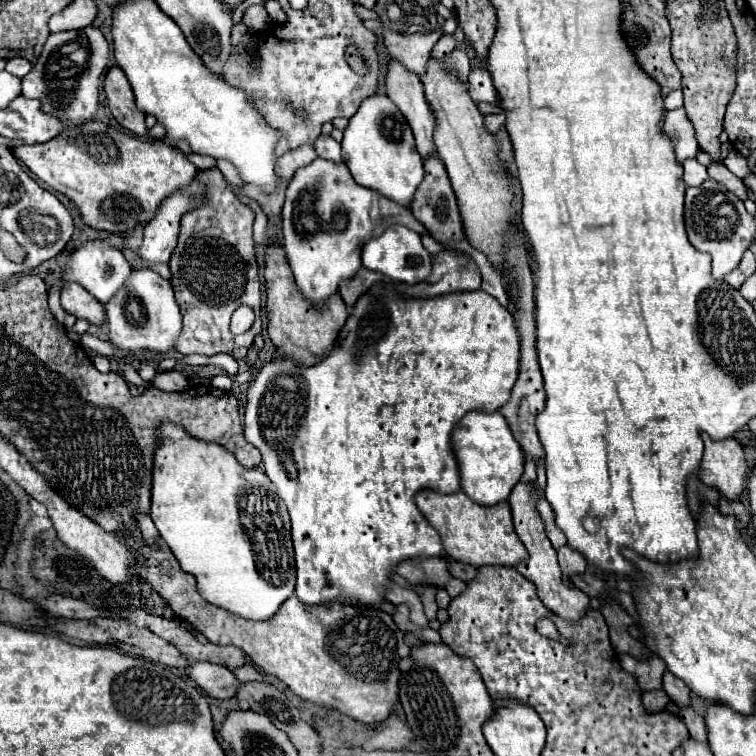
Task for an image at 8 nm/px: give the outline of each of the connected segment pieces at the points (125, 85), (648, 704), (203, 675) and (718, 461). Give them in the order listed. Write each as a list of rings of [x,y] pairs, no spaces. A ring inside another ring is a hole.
[[[111,67],[107,71],[103,89],[109,101],[109,109],[113,117],[117,119],[117,123],[135,135],[145,135],[147,133],[145,113],[137,109],[131,85],[119,67]]]
[[[663,689],[647,691],[647,693],[643,695],[643,705],[645,705],[645,709],[651,711],[651,713],[653,713],[653,711],[663,711],[669,701],[671,701],[671,699],[669,699],[669,695],[667,695]]]
[[[195,661],[191,663],[191,667],[187,667],[187,675],[211,697],[215,699],[231,699],[237,695],[237,687],[241,685],[237,681],[237,677],[215,663],[207,663],[207,661]]]
[[[701,433],[705,453],[699,465],[699,479],[705,485],[717,487],[727,499],[737,499],[747,485],[747,461],[741,445],[729,437],[713,441],[707,433]]]

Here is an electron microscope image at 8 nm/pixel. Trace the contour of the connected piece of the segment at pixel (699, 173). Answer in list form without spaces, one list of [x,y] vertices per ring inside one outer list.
[[[687,159],[687,161],[683,163],[683,167],[685,167],[683,181],[685,181],[689,187],[691,187],[691,185],[699,187],[699,185],[707,179],[707,167],[703,167],[697,159]]]

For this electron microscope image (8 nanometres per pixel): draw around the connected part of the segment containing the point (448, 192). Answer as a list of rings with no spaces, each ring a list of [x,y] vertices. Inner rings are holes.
[[[425,159],[425,179],[423,179],[421,187],[417,187],[417,195],[413,195],[411,211],[427,227],[427,231],[431,231],[433,239],[437,239],[441,243],[465,239],[459,209],[457,209],[457,199],[451,189],[445,165],[439,159]]]

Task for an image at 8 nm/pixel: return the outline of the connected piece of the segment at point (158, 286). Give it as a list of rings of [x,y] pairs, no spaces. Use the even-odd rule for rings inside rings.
[[[131,271],[127,279],[127,287],[123,287],[113,299],[109,299],[107,307],[107,329],[109,329],[109,341],[125,351],[139,351],[139,349],[151,349],[151,351],[173,351],[175,339],[181,333],[181,313],[173,297],[173,287],[169,281],[165,281],[155,271]],[[137,303],[146,313],[146,318],[139,317],[137,313],[131,313],[129,305]]]

